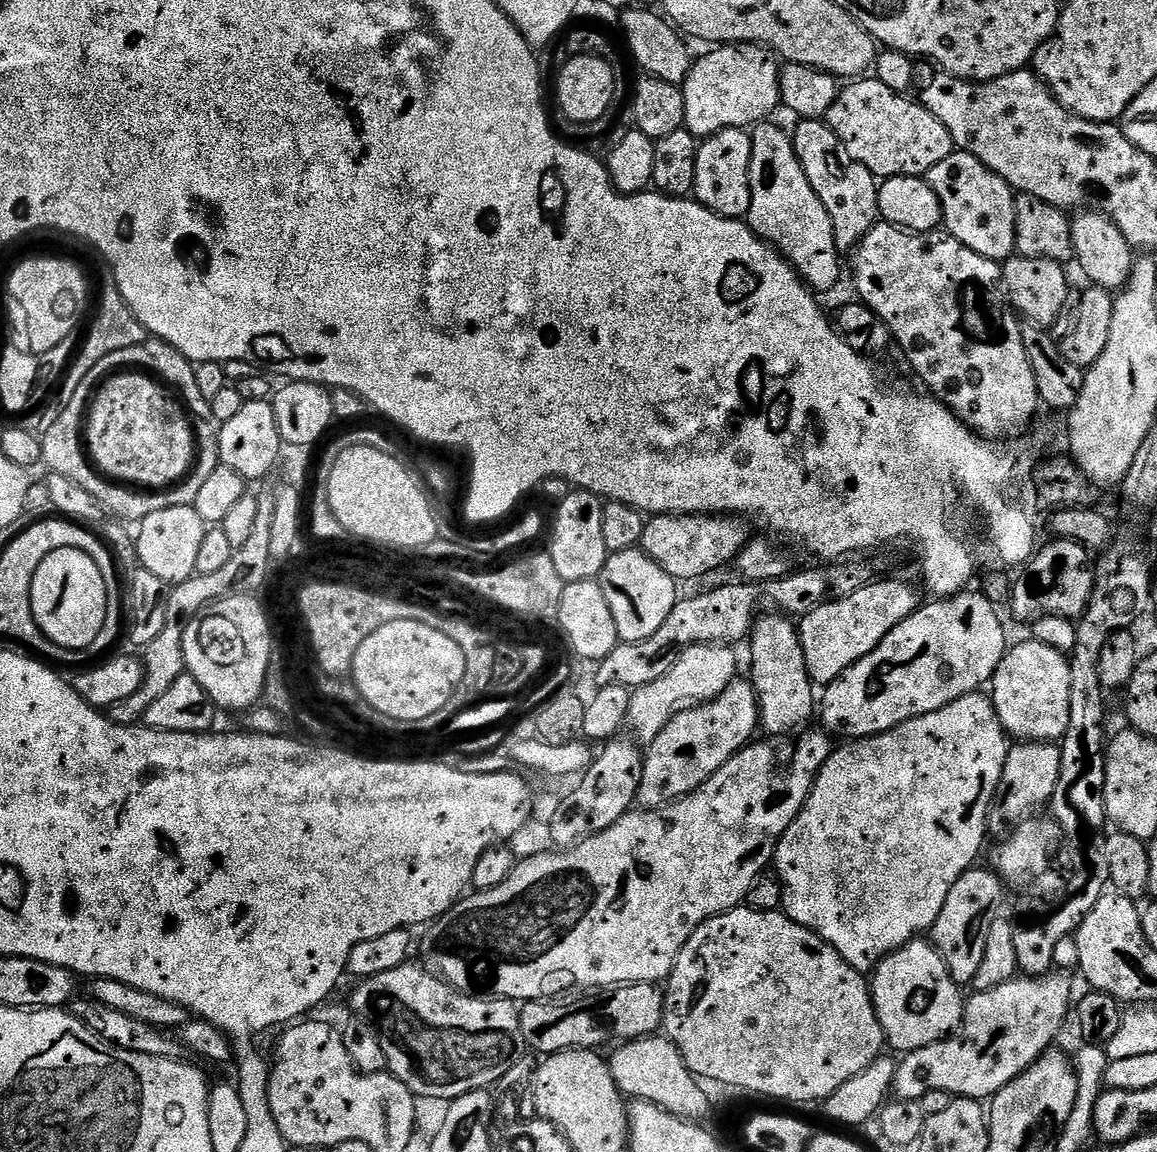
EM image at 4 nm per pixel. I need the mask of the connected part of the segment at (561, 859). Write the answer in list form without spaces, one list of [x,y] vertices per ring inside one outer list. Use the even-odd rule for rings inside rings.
[[[827,731],[799,733],[800,741],[792,752],[792,765],[788,773],[779,772],[772,768],[772,752],[764,744],[753,742],[741,752],[736,752],[718,770],[718,774],[711,776],[698,790],[694,790],[688,796],[683,796],[671,804],[665,804],[662,808],[650,808],[647,810],[629,810],[614,826],[586,838],[573,848],[563,850],[551,850],[552,852],[536,852],[533,856],[521,859],[514,866],[510,878],[494,886],[490,890],[481,892],[473,891],[465,895],[452,905],[449,912],[433,920],[428,932],[424,936],[424,945],[419,945],[423,963],[431,971],[439,974],[451,988],[459,992],[466,992],[473,996],[485,998],[503,998],[513,1002],[527,1002],[529,1000],[542,1000],[556,998],[561,994],[568,994],[572,987],[576,990],[607,990],[618,988],[621,984],[654,984],[659,985],[667,981],[671,976],[674,966],[678,962],[678,954],[690,942],[690,938],[698,930],[700,924],[704,924],[710,918],[721,916],[723,912],[729,912],[741,907],[747,901],[750,894],[750,886],[754,886],[754,878],[762,874],[773,863],[776,848],[780,845],[780,839],[786,834],[786,830],[794,822],[794,818],[802,810],[806,798],[810,794],[816,775],[822,770],[822,766],[832,757],[834,740]]]

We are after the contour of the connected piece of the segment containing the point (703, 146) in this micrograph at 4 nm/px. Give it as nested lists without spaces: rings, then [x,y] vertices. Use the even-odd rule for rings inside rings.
[[[743,128],[722,130],[699,141],[694,166],[694,198],[714,214],[731,220],[747,217],[752,201],[750,166],[752,165],[752,134]]]

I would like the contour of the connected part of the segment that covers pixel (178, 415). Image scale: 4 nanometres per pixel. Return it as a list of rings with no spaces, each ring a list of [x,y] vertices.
[[[116,376],[113,380],[103,381],[104,389],[95,393],[94,399],[90,404],[90,411],[86,416],[86,448],[94,461],[95,467],[99,469],[105,477],[111,478],[116,482],[127,482],[132,486],[143,486],[148,490],[163,490],[181,480],[188,475],[194,464],[192,456],[192,428],[188,425],[188,420],[184,417],[184,412],[151,380],[148,376]]]

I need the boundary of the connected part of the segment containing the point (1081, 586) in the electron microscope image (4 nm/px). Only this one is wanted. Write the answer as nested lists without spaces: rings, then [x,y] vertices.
[[[1059,537],[1051,539],[1050,543],[1044,546],[1042,544],[1033,553],[1032,559],[1019,571],[1021,572],[1020,576],[1011,585],[1008,608],[1012,610],[1013,618],[1018,622],[1031,624],[1044,616],[1060,616],[1071,620],[1076,620],[1083,616],[1084,610],[1089,604],[1090,594],[1093,593],[1095,565],[1090,556],[1089,549],[1076,540]]]

